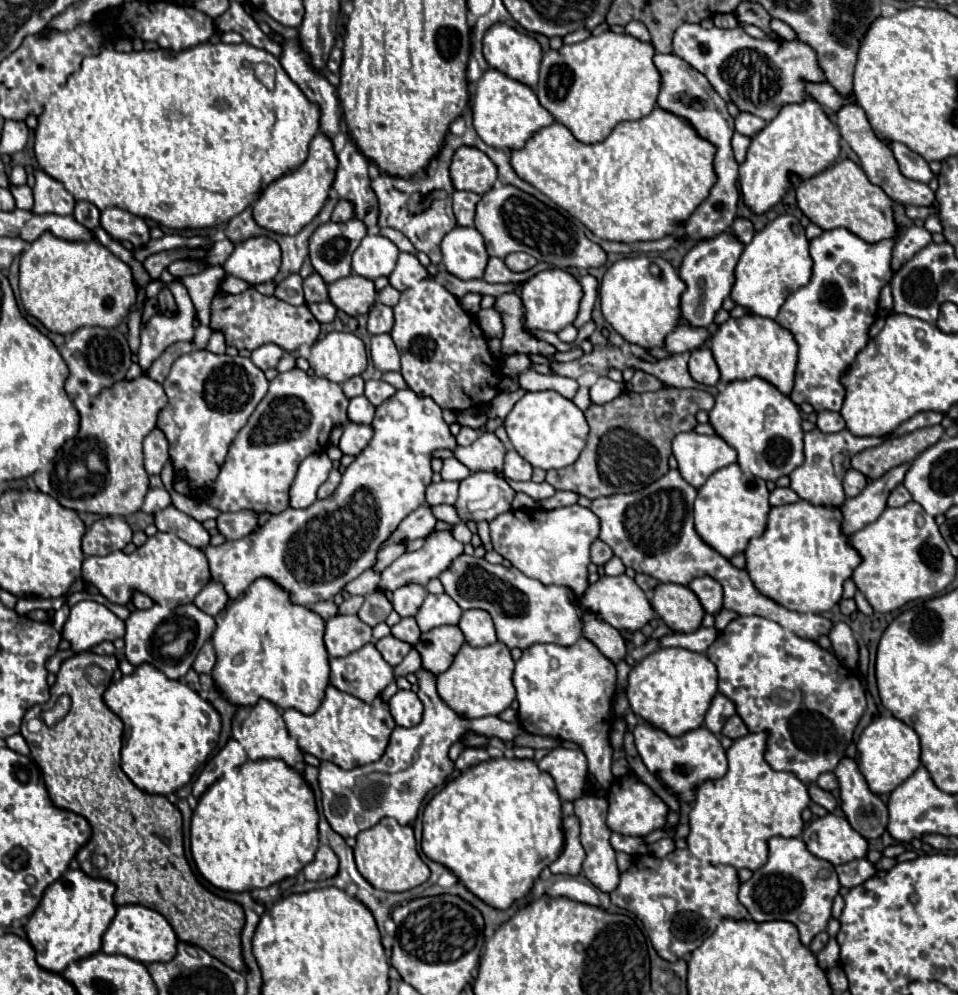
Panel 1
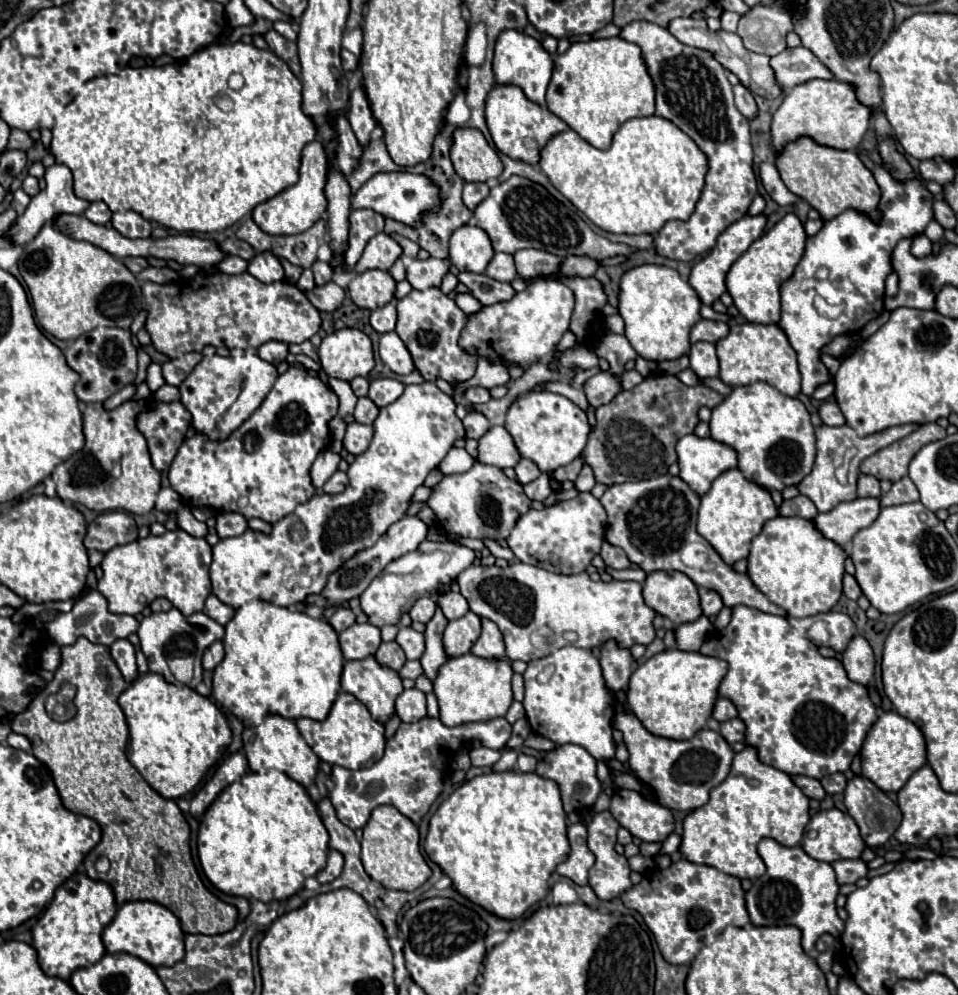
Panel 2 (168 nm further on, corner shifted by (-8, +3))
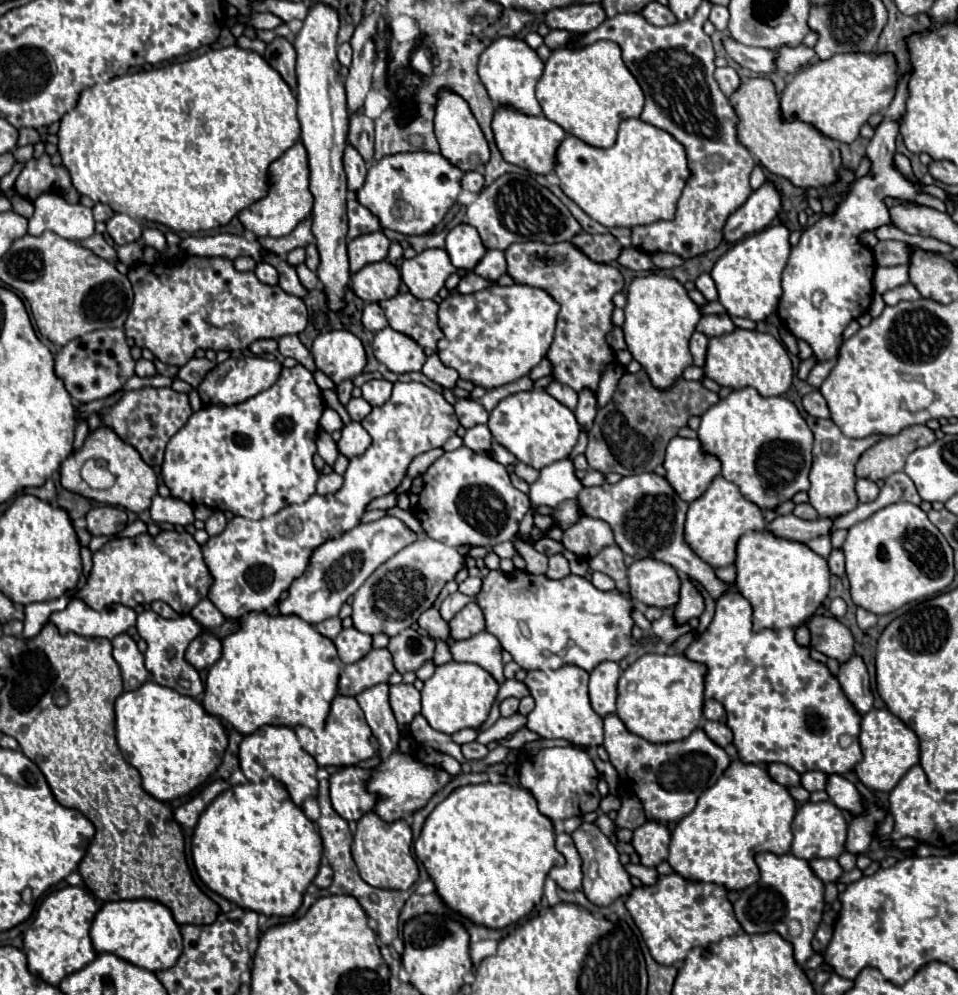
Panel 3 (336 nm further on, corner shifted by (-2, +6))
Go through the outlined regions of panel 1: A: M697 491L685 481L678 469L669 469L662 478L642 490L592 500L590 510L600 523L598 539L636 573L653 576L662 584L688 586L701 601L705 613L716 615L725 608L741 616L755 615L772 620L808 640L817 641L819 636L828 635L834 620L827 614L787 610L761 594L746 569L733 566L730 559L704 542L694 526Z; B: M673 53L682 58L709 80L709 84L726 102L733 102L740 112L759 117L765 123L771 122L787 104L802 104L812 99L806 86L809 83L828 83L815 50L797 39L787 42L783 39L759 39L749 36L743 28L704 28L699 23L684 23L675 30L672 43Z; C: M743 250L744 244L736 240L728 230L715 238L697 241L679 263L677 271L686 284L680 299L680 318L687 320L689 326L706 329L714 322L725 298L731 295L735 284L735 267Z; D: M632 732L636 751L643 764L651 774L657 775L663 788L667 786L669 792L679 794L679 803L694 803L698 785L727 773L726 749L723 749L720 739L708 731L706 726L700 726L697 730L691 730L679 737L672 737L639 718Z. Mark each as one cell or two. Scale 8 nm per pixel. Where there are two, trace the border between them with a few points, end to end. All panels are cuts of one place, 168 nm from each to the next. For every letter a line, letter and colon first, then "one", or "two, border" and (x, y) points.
A: two, border (688, 585), (695, 577), (706, 574), (710, 575), (722, 588), (722, 607)
B: one
C: one
D: one

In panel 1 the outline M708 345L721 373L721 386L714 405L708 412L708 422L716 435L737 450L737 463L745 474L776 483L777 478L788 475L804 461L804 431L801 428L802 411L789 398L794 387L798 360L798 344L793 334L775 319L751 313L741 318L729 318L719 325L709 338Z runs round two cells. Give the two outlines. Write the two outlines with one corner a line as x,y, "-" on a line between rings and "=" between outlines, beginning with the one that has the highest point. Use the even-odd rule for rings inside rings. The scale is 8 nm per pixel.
751,313
741,318
729,318
710,336
708,345
719,366
721,384
759,377
773,384
782,394
788,395
792,392
798,344
793,334
780,326
775,319
=
753,377
749,380
734,380
721,384
708,416
708,422
713,426
716,435
721,436
727,444
737,450
736,464
739,464
745,474
776,483
777,478
791,474
804,461
804,431
801,428
802,411
789,398
789,395
782,394
773,384
763,378

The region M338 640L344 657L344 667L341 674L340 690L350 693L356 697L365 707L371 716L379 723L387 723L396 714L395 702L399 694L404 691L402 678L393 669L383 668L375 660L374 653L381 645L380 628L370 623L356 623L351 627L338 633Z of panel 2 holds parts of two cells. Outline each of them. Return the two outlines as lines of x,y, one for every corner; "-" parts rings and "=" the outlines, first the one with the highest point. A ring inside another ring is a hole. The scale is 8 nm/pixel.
355,622
345,631
338,633
338,640
345,661
374,656
382,642
380,628
368,622
=
369,656
365,657
365,659
344,662
340,690
356,697
367,707
375,720
384,724
396,714
395,702
398,695
404,691
404,687
398,672
393,671
393,669
383,668
383,665
377,663
375,656

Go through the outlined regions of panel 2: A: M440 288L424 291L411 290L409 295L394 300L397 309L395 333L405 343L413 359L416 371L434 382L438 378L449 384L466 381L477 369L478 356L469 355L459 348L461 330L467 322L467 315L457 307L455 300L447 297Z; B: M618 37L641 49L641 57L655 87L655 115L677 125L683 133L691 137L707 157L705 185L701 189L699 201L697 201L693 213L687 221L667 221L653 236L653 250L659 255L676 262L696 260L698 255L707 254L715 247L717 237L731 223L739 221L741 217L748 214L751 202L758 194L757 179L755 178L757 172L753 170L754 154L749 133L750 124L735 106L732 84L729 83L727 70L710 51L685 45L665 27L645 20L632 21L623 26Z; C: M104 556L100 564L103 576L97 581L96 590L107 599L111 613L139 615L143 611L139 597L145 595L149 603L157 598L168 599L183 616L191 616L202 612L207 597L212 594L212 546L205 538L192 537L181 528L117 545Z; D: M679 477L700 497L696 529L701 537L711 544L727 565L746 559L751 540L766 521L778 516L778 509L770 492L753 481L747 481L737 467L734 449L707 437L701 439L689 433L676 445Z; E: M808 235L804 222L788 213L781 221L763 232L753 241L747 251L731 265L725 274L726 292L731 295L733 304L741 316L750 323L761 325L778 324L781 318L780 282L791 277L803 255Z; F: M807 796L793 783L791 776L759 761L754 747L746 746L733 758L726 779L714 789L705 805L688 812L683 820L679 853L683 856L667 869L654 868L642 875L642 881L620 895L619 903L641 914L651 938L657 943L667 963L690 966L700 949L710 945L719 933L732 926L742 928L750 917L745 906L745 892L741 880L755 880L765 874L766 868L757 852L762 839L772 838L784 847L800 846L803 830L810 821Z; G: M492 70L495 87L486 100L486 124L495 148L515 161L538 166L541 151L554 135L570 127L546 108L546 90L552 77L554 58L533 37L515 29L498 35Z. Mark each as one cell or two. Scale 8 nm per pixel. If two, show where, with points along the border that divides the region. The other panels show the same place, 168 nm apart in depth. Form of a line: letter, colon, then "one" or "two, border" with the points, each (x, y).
A: one
B: one
C: one
D: two, border (735, 468), (725, 470), (710, 485), (702, 497)
E: one
F: two, border (683, 858), (697, 864), (706, 864), (719, 871), (736, 876), (740, 880)
G: two, border (496, 84), (515, 84), (532, 102), (545, 108)

